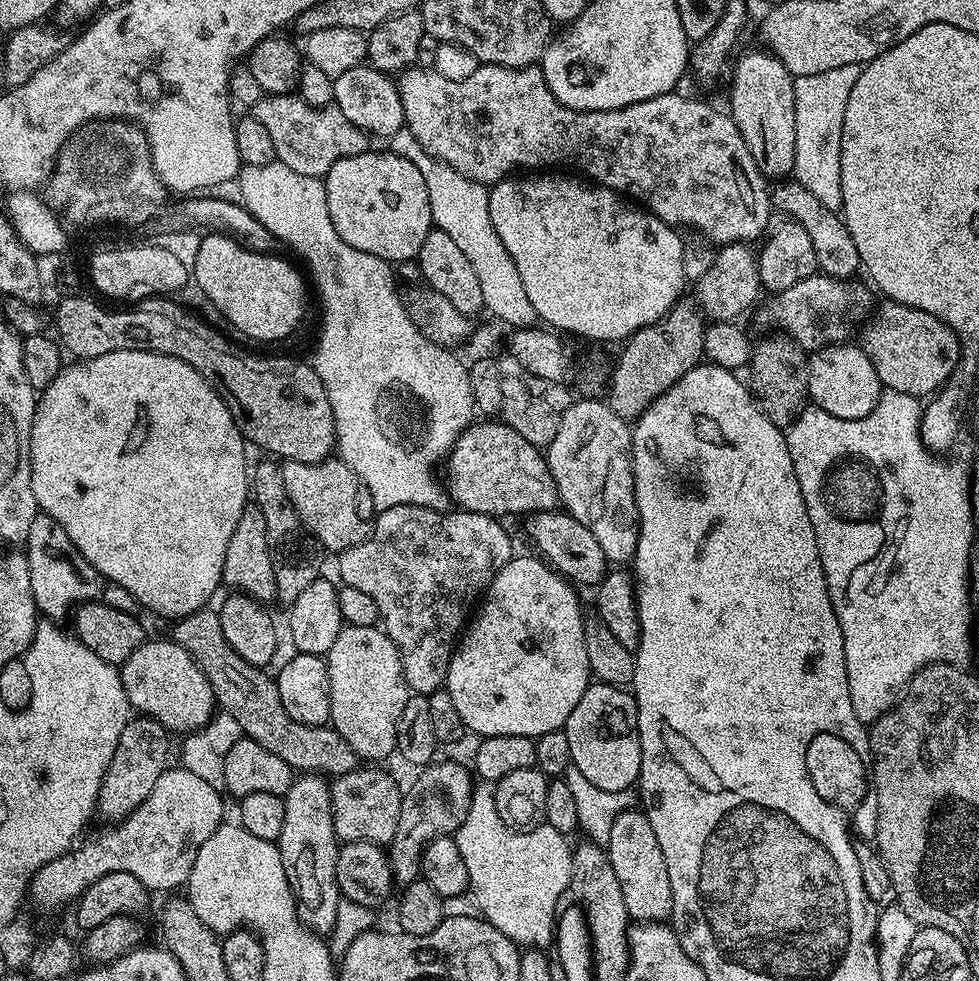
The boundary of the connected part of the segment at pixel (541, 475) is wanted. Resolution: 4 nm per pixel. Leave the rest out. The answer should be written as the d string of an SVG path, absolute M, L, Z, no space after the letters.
M484 418L480 421L482 421L481 424L473 422L465 428L464 433L454 442L452 451L446 457L446 465L448 464L446 488L451 499L455 503L457 500L460 503L457 505L463 511L497 518L505 518L504 516L510 515L511 512L535 514L557 511L560 495L548 469L545 453L537 445L526 442L526 438L522 438L522 434L518 434L518 430L514 430L509 424L503 422L495 424L496 420L492 418Z

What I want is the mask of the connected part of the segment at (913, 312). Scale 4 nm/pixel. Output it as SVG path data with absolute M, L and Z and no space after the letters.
M885 299L883 303L877 303L871 315L863 321L859 329L859 332L861 331L860 340L858 339L859 347L864 349L866 358L874 362L874 370L878 370L878 378L885 389L898 390L898 394L910 394L917 398L931 397L947 382L951 371L958 363L957 333L950 330L950 326L946 326L938 318L934 318L934 314L926 314L926 310L899 304L897 300Z

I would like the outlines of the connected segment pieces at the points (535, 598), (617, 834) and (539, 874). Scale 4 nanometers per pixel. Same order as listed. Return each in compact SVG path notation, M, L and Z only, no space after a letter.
M513 555L512 560L506 562L506 566L502 566L502 570L498 570L498 574L492 579L487 592L482 597L482 603L479 605L479 608L481 607L480 613L478 613L478 608L475 615L471 617L470 623L463 629L448 667L446 690L450 694L450 698L454 698L454 707L462 717L465 729L469 733L477 732L477 737L480 738L485 736L530 736L535 738L542 734L559 732L570 718L574 706L578 706L578 698L582 698L582 694L586 694L590 683L590 673L586 662L586 642L584 641L586 616L585 613L580 613L580 600L576 597L577 589L565 580L555 568L545 563L539 555L531 555Z
M643 811L620 812L618 818L614 818L606 841L606 851L610 866L614 866L614 875L618 877L618 886L622 890L622 902L626 902L629 917L636 922L667 921L672 915L670 874L666 874L666 858L662 858L662 846L658 846L658 838L654 838L654 826L650 826Z
M486 784L477 785L473 789L470 810L454 838L465 859L466 872L470 877L469 893L478 905L481 917L518 946L536 950L550 948L555 937L555 921L558 916L556 906L561 896L563 898L568 891L575 864L574 850L569 839L545 823L532 831L510 830L502 818L498 817L495 791Z

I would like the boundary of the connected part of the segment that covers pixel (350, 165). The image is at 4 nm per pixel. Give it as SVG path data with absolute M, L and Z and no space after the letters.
M369 150L334 162L323 182L330 222L334 222L342 242L389 262L419 257L422 242L434 225L430 194L426 194L426 182L414 162L390 150Z

